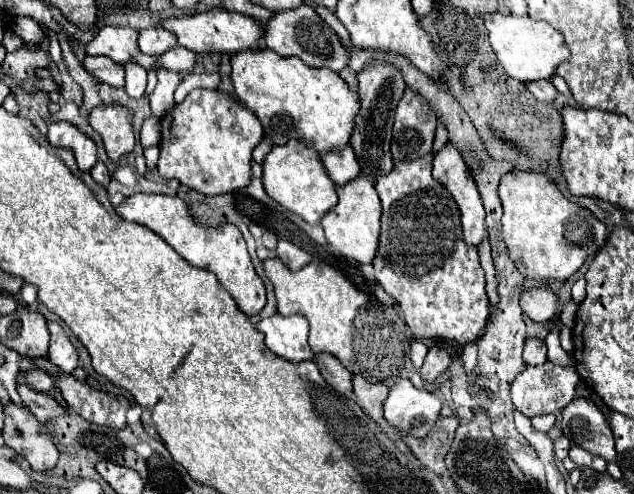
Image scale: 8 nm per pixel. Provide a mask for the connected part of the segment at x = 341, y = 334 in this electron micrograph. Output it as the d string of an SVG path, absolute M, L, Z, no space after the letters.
M278 259L264 261L266 277L274 285L276 309L280 315L304 315L310 323L310 349L314 353L332 353L354 375L366 377L370 383L384 383L392 387L400 379L424 387L420 373L410 363L410 343L406 337L406 323L398 305L384 307L370 301L334 267L312 261L300 271L290 271Z

